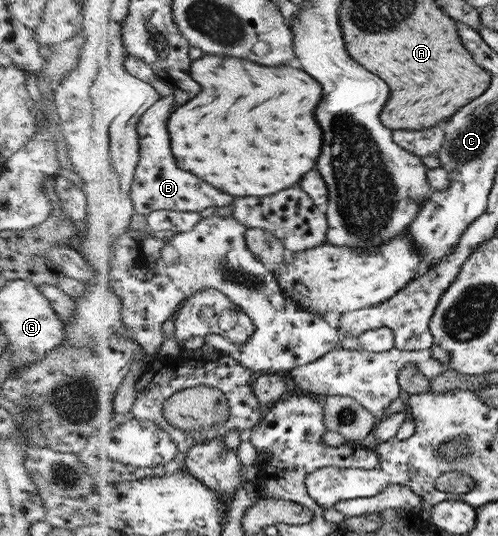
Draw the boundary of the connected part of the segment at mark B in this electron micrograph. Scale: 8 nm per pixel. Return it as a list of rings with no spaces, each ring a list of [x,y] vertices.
[[[165,96],[160,99],[142,118],[139,123],[139,134],[142,137],[142,163],[136,172],[136,181],[132,188],[132,199],[136,213],[141,221],[145,215],[170,209],[175,211],[201,212],[209,207],[225,207],[236,201],[235,195],[227,195],[225,191],[213,187],[205,179],[197,177],[195,173],[189,173],[179,167],[171,147],[171,135],[169,135],[169,119],[173,111],[177,109],[177,97]]]

